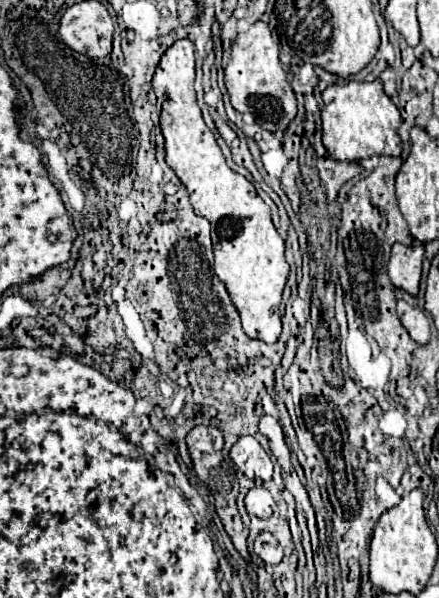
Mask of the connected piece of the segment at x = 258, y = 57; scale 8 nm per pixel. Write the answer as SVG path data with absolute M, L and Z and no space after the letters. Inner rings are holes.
M256 21L248 31L238 33L236 41L232 43L232 59L224 69L232 107L238 113L250 113L262 129L272 133L284 131L296 117L296 97L286 79L286 71L282 69L279 54L279 43L274 41L268 25Z

